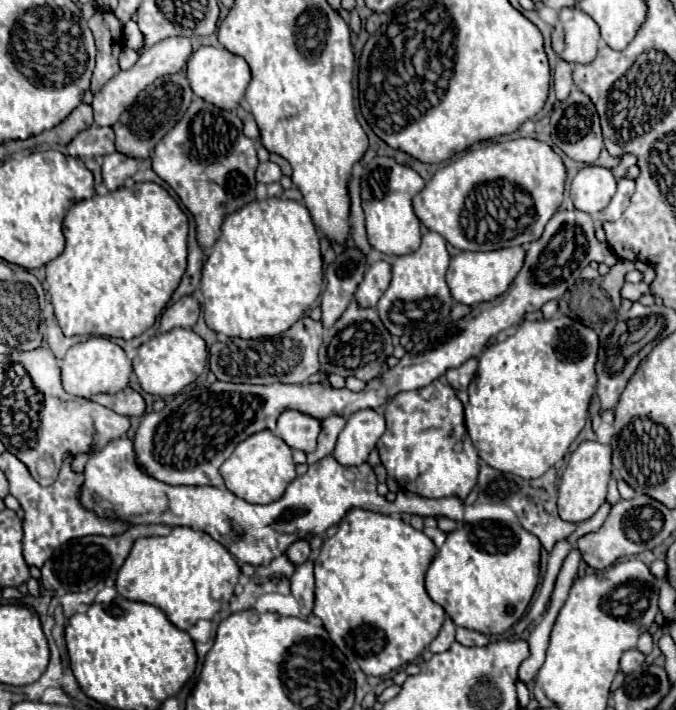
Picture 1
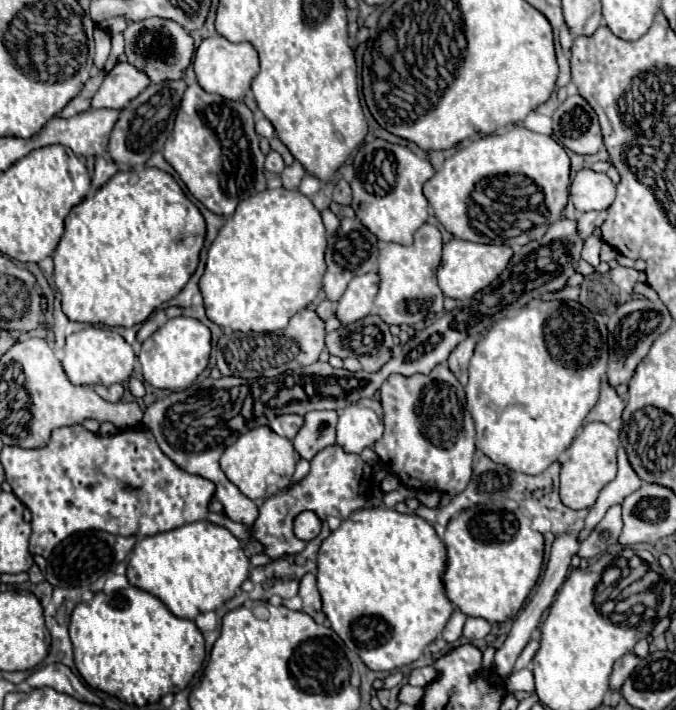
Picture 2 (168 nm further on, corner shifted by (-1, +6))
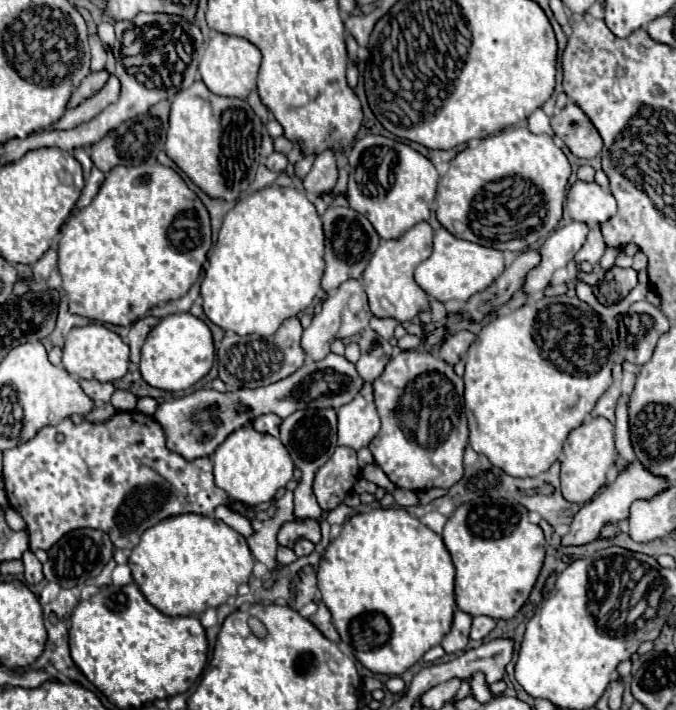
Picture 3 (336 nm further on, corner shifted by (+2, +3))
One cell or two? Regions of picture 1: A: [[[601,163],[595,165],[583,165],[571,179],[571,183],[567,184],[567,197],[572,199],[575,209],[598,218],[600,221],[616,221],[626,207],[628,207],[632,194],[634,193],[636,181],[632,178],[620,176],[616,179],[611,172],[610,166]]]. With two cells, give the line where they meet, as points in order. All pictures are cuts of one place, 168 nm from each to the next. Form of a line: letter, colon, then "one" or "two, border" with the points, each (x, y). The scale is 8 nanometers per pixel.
A: two, border (617, 179), (615, 191), (599, 216)

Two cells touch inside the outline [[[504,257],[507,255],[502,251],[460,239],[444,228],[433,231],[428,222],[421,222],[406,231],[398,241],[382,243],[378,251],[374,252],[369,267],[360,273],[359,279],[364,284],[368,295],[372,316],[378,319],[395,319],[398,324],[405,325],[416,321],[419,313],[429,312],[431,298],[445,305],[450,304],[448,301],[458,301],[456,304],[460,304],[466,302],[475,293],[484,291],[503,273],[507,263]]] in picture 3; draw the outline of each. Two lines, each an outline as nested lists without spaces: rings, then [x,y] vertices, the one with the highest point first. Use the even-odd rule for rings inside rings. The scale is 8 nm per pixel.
[[[421,222],[406,231],[398,241],[386,241],[374,252],[369,267],[359,275],[368,295],[369,309],[373,317],[395,319],[398,324],[405,325],[416,321],[419,313],[429,312],[431,297],[416,283],[414,272],[420,263],[430,258],[433,235],[434,231],[428,222]]]
[[[440,228],[434,231],[430,258],[415,269],[414,279],[429,297],[445,305],[450,304],[448,301],[458,301],[456,304],[460,304],[475,293],[484,291],[503,273],[507,263],[504,257],[507,255],[502,251],[460,239],[447,229]]]

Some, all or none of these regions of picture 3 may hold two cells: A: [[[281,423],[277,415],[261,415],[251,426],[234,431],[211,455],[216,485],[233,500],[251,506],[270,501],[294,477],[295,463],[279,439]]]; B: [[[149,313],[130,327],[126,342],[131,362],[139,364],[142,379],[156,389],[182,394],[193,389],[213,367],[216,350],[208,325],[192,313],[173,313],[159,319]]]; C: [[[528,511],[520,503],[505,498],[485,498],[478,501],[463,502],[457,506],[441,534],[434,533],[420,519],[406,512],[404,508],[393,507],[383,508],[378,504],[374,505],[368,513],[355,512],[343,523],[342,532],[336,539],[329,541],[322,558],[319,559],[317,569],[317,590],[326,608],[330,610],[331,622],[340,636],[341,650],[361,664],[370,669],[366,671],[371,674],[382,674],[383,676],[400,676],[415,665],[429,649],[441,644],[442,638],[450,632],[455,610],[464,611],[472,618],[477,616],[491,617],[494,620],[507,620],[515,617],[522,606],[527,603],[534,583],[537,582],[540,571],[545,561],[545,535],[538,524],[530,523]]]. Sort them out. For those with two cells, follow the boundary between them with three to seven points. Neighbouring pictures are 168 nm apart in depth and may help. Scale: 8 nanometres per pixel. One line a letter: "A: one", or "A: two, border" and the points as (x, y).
A: two, border (250, 426), (259, 432), (266, 432), (278, 438)
B: two, border (159, 319), (149, 331), (141, 346), (139, 363)
C: two, border (441, 534), (441, 539), (449, 552), (454, 567), (453, 594), (457, 609)

